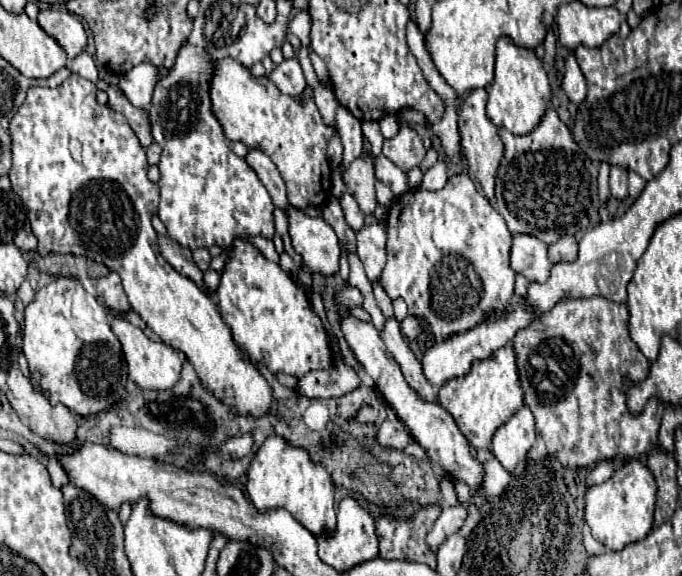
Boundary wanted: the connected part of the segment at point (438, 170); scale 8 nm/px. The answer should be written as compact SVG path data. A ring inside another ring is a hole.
M439 160L435 166L431 166L417 188L423 188L423 190L441 190L447 182L447 164L443 160Z

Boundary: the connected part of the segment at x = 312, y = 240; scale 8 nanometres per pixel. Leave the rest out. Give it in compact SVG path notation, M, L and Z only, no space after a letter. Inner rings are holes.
M295 206L285 208L293 250L303 256L311 272L331 276L339 270L339 244L335 230L323 218L311 218Z

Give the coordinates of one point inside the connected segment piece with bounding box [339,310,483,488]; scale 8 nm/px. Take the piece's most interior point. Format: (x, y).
(431, 425)

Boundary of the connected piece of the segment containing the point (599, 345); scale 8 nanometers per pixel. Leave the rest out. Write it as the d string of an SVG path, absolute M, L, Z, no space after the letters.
M599 296L563 298L559 306L535 318L531 326L519 330L513 338L513 348L517 352L525 404L535 416L537 432L545 440L547 450L555 454L563 466L581 468L613 458L639 458L643 452L647 452L647 448L657 444L661 424L659 400L651 398L639 416L631 416L627 410L627 398L623 394L625 374L633 382L639 382L649 374L649 360L629 336L629 312L625 304L617 304Z

